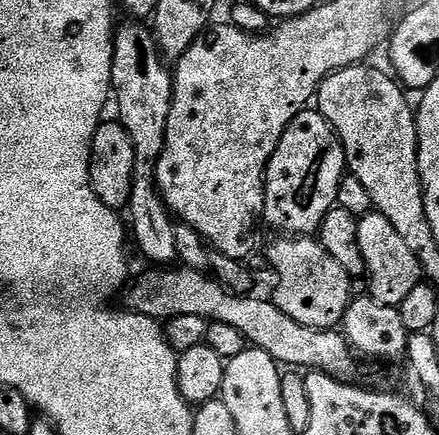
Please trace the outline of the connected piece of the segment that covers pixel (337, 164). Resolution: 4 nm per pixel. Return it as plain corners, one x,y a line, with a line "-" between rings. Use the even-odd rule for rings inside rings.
318,110
298,113
282,134
264,175
263,223
273,224
280,234
319,233
326,214
337,207
338,186
345,175
344,147
328,119

